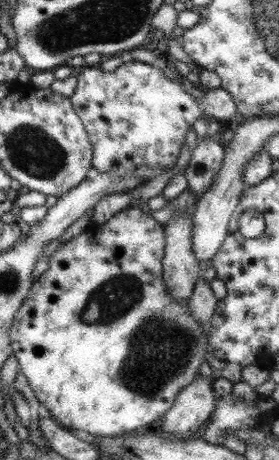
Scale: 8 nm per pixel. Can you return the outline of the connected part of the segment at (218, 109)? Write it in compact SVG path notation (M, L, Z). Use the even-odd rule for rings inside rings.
M128 62L114 72L103 72L97 66L85 66L79 74L78 86L71 96L71 102L78 118L84 124L88 139L92 144L92 168L97 171L114 173L124 177L128 173L147 182L154 176L176 168L186 134L200 118L217 120L221 123L235 123L238 108L233 97L222 88L206 90L203 99L195 99L184 91L181 82L169 80L164 75L161 64L143 64Z

